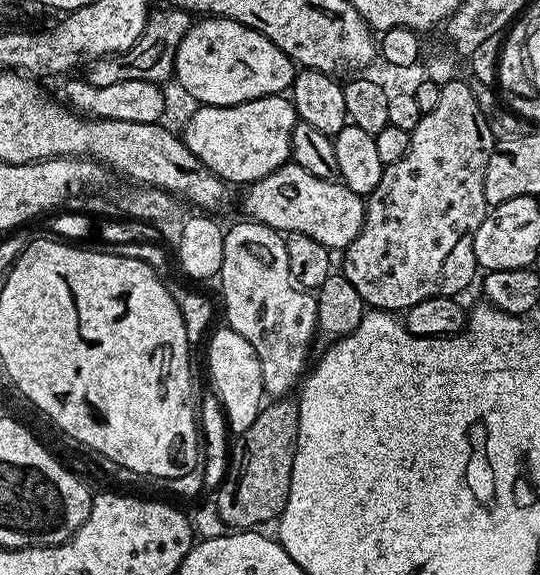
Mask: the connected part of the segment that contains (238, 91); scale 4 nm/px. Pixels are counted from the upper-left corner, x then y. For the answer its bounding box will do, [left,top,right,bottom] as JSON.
[175,18,297,106]

